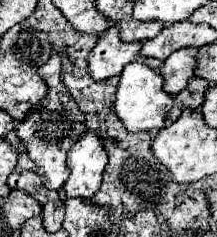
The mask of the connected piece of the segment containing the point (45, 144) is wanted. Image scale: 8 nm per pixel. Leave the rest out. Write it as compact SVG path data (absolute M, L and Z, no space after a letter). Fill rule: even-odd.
M53 53L47 59L47 63L43 63L39 67L39 75L47 85L47 95L19 123L17 137L25 145L29 159L35 161L35 165L39 167L39 173L45 179L43 185L51 183L51 187L45 187L45 189L59 189L67 179L67 165L65 165L67 151L87 131L87 117L85 117L85 113L81 113L81 109L77 107L73 97L71 99L65 97L65 101L61 97L63 83L61 83L61 57L59 57L59 53Z

